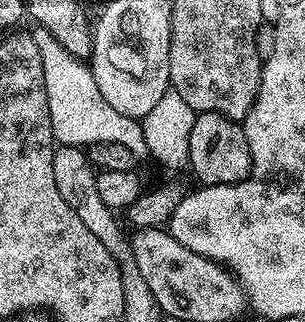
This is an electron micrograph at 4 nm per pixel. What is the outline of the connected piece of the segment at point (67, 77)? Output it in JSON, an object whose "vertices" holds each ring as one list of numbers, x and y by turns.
{"vertices":[[36,26,33,34,37,49,41,49,41,65,45,69,45,93,49,97,49,117,56,144,86,149,92,143,117,141,117,145,125,145,125,149,129,149,136,160,146,160,148,154,142,122,133,117,125,117,125,113,117,113,117,109,113,109,113,105,105,101,101,89,97,89,97,81,90,66,66,52,46,29]]}

